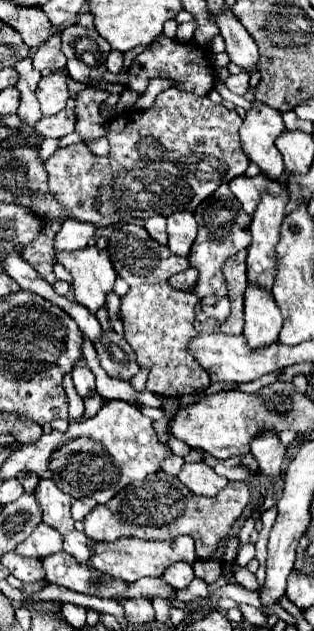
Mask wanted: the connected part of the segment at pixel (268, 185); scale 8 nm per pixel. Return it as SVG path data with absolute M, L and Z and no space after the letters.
M263 173L255 175L255 177L237 177L229 183L233 195L241 201L243 205L243 211L247 215L253 215L253 211L257 209L257 203L261 199L263 193L269 193L269 195L281 195L285 191L285 185L281 183L275 183L275 181L269 181Z

